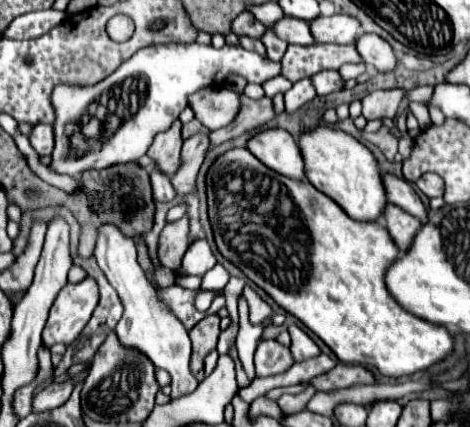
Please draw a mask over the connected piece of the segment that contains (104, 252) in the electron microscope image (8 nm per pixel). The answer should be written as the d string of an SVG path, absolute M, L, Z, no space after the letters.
M102 225L94 257L98 261L98 267L104 271L108 283L122 297L124 317L122 317L122 323L116 325L116 329L114 329L120 343L128 349L140 351L156 367L166 369L172 377L172 383L170 383L171 394L167 396L159 390L156 394L156 404L163 405L168 403L170 399L192 393L199 385L199 382L194 377L192 369L190 369L192 343L190 343L189 333L184 329L184 325L170 313L170 309L156 297L156 291L148 285L148 281L144 277L144 271L142 271L142 267L136 259L134 241L128 239L128 237L122 237L122 233L118 233L118 229L114 229L112 225Z

